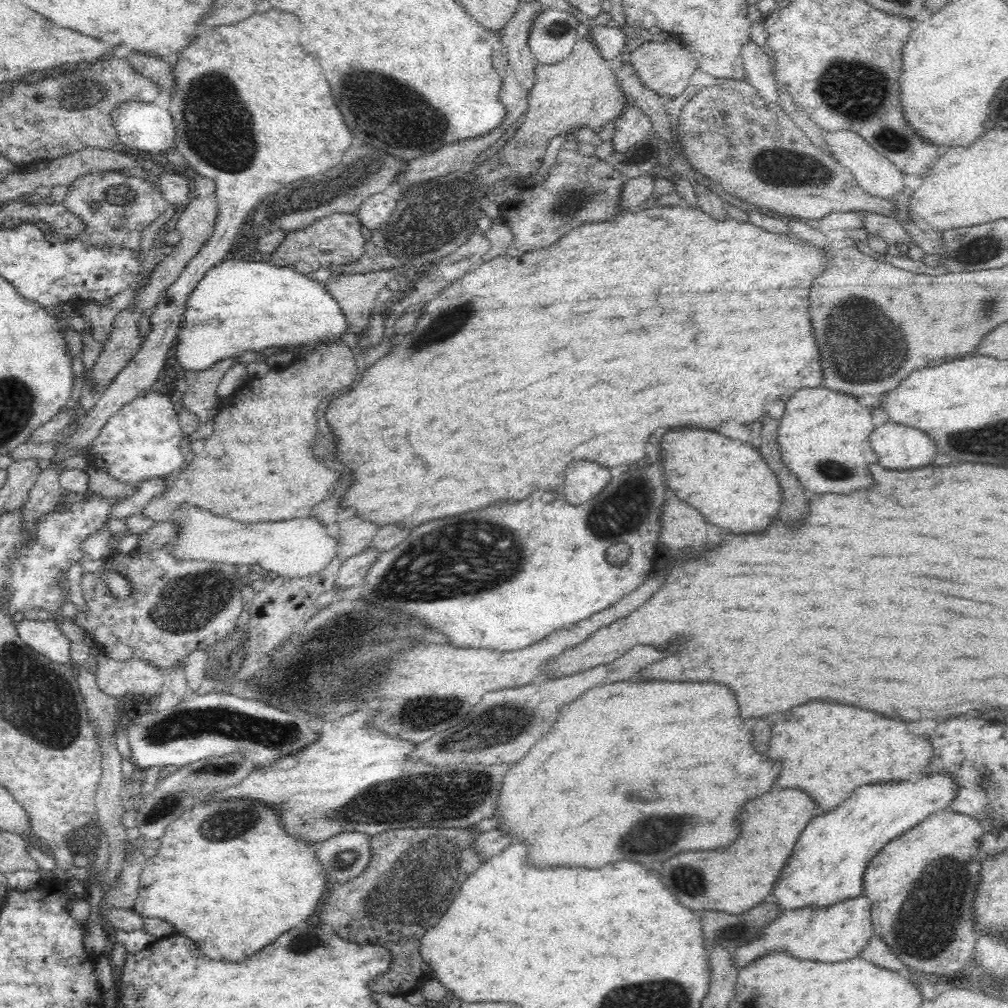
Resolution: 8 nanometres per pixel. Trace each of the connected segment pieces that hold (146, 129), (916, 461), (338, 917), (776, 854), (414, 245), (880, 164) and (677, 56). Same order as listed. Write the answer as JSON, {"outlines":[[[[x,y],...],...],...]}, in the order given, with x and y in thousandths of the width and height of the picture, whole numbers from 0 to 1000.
{"outlines":[[[[123,100],[119,102],[108,115],[118,133],[118,141],[125,143],[131,152],[148,154],[151,157],[163,155],[163,151],[174,147],[175,126],[168,108],[162,108],[153,100]]],[[[885,418],[867,425],[862,438],[880,465],[912,465],[929,452],[929,440],[917,428]]],[[[401,820],[383,823],[379,827],[367,830],[369,849],[363,863],[354,871],[337,878],[337,881],[331,879],[331,885],[325,889],[323,897],[320,897],[317,909],[319,915],[327,917],[331,925],[337,927],[339,931],[356,938],[379,938],[387,941],[389,956],[385,964],[381,964],[379,968],[365,976],[369,983],[403,988],[417,980],[428,969],[426,956],[417,944],[417,933],[427,921],[435,917],[435,913],[442,907],[444,899],[448,897],[460,875],[463,875],[465,869],[479,856],[476,846],[468,840],[476,827],[465,820],[445,822]]],[[[792,782],[764,784],[742,796],[734,810],[736,827],[728,837],[718,843],[670,847],[657,857],[657,875],[671,887],[675,897],[688,899],[687,903],[691,906],[700,901],[700,904],[738,907],[766,885],[788,845],[788,837],[808,808],[810,796],[800,786]]],[[[580,36],[574,38],[567,49],[567,52],[552,63],[535,63],[531,68],[531,82],[526,90],[525,105],[517,118],[517,123],[511,133],[505,137],[503,142],[490,157],[481,158],[475,166],[462,166],[446,171],[442,175],[437,175],[421,183],[409,185],[403,192],[397,195],[395,204],[385,220],[381,220],[375,228],[369,228],[369,236],[363,238],[361,252],[357,258],[347,260],[345,263],[331,264],[327,268],[333,273],[360,272],[379,267],[402,268],[423,262],[423,260],[435,260],[435,256],[441,255],[449,251],[455,244],[464,240],[465,234],[472,228],[474,218],[480,214],[480,209],[476,203],[482,200],[480,195],[488,192],[490,183],[498,178],[509,178],[511,176],[522,177],[536,167],[538,157],[542,151],[542,146],[548,137],[554,133],[564,131],[575,131],[582,135],[593,133],[597,125],[608,120],[617,113],[622,104],[623,97],[619,90],[615,89],[612,82],[612,73],[608,71],[605,63],[595,54],[589,42]]],[[[815,129],[815,136],[822,152],[840,167],[849,178],[849,181],[861,192],[872,194],[876,197],[889,196],[897,188],[897,176],[895,170],[868,147],[865,147],[852,133],[844,129],[831,129],[831,131],[819,131]]],[[[671,38],[658,42],[641,41],[629,49],[623,59],[639,85],[653,94],[661,93],[664,97],[671,97],[681,89],[685,75],[692,67],[688,55]]]]}

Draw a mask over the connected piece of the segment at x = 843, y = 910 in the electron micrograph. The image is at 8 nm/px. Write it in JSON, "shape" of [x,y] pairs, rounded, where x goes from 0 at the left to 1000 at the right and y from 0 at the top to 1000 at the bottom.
{"shape":[[[859,888],[849,891],[837,892],[835,895],[825,896],[820,900],[797,899],[788,903],[778,903],[768,914],[760,919],[758,927],[752,929],[748,935],[734,938],[727,945],[728,953],[732,962],[744,956],[749,950],[766,943],[778,942],[792,951],[802,951],[815,954],[835,954],[842,950],[850,949],[861,937],[863,930],[867,927],[865,914],[863,913],[863,893]]]}

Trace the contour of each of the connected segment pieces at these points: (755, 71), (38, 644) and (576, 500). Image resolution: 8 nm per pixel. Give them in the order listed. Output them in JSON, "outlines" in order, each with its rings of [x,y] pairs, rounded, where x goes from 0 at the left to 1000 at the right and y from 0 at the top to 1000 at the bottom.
{"outlines":[[[[749,39],[742,40],[742,44],[736,48],[736,58],[739,80],[751,89],[761,103],[774,105],[774,92],[765,68],[765,55],[761,48]]],[[[52,611],[44,615],[22,614],[16,621],[20,633],[37,648],[58,659],[70,659],[69,634],[60,624],[61,614]]],[[[567,458],[562,464],[560,490],[563,499],[573,502],[586,497],[606,476],[605,466],[589,458]]]]}

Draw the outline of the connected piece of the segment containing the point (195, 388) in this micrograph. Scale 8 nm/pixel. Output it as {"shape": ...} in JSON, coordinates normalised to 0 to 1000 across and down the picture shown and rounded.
{"shape":[[[224,355],[213,359],[204,367],[188,367],[184,369],[182,394],[183,406],[194,411],[197,423],[187,435],[188,438],[207,434],[212,427],[214,412],[218,409],[222,397],[216,395],[214,388],[220,374],[234,359],[234,355]]]}

